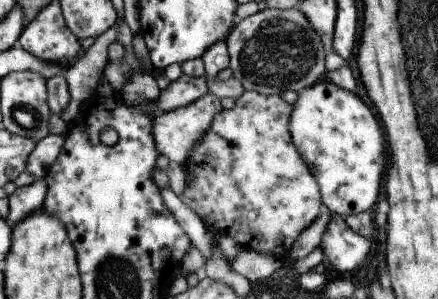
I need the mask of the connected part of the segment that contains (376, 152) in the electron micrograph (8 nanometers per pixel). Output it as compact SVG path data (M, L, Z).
M322 79L297 94L297 101L293 103L287 128L295 149L299 151L299 155L309 167L313 179L317 181L322 205L331 214L345 218L353 213L373 210L371 207L376 205L380 198L379 195L383 194L388 153L385 155L383 135L381 135L379 125L377 125L375 117L371 115L369 107L365 107L365 103L354 93L343 91Z

